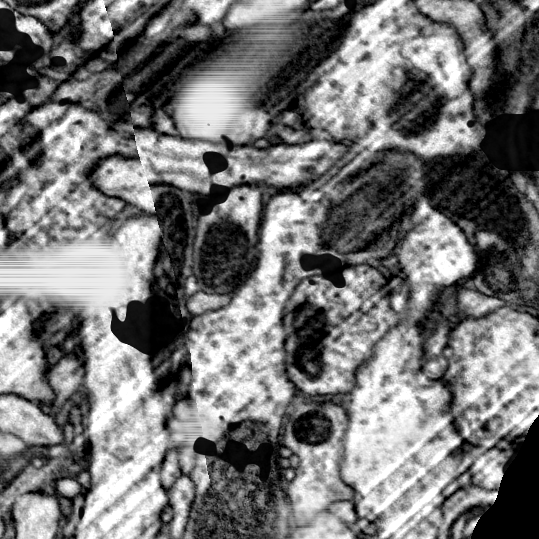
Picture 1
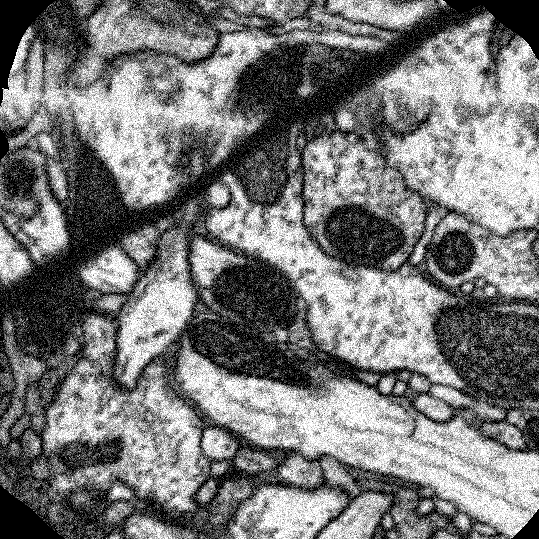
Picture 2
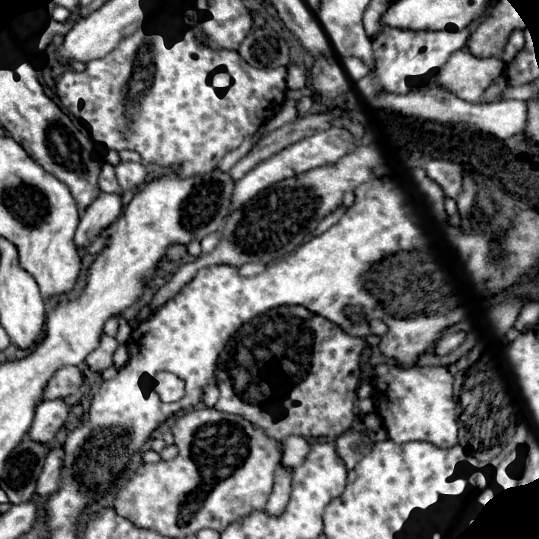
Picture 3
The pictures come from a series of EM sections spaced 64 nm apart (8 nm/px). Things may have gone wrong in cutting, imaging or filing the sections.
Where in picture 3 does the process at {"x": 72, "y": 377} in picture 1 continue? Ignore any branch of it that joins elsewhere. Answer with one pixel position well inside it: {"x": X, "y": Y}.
{"x": 106, "y": 209}

